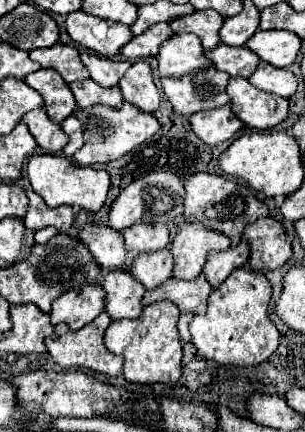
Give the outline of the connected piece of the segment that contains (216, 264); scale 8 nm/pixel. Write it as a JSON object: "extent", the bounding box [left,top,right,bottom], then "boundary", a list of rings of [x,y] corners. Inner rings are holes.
{"extent":[203,242,249,290],"boundary":[[[239,242],[237,246],[231,246],[221,252],[213,252],[207,258],[207,264],[203,266],[203,274],[211,288],[215,290],[235,268],[243,266],[249,258],[249,246],[245,242]]]}

